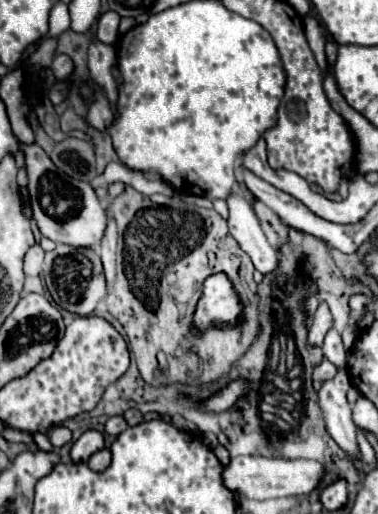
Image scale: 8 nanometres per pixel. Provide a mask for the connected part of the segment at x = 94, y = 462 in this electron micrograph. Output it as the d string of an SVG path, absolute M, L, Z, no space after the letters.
M101 449L101 451L93 453L87 461L89 469L93 469L93 471L103 471L109 467L109 463L111 463L111 451L109 449Z

